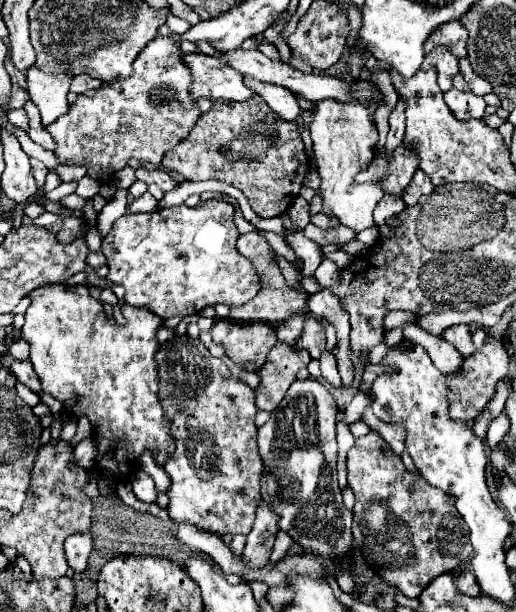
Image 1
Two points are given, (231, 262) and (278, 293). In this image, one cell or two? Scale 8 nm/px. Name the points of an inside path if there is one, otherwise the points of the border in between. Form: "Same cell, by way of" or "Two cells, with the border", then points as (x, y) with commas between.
Two cells, with the border (244, 304), (251, 301), (258, 294), (260, 278), (253, 268), (253, 262), (246, 259), (246, 257), (242, 257), (237, 252), (236, 241), (240, 236)

